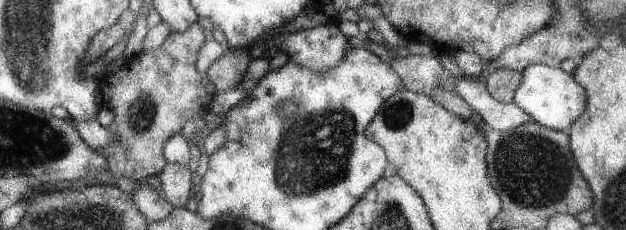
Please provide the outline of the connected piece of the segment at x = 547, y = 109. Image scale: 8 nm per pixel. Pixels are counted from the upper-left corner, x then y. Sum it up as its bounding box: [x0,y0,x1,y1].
[512,63,585,130]

